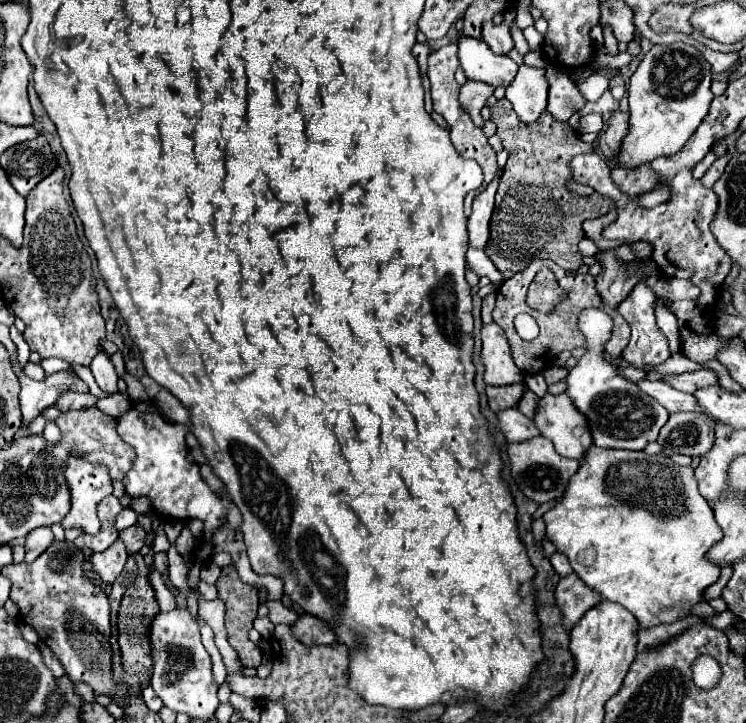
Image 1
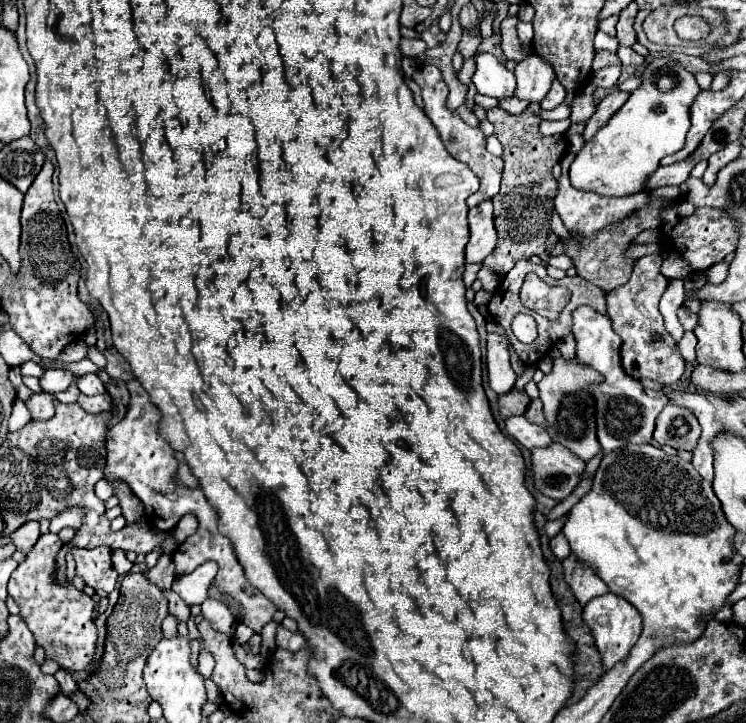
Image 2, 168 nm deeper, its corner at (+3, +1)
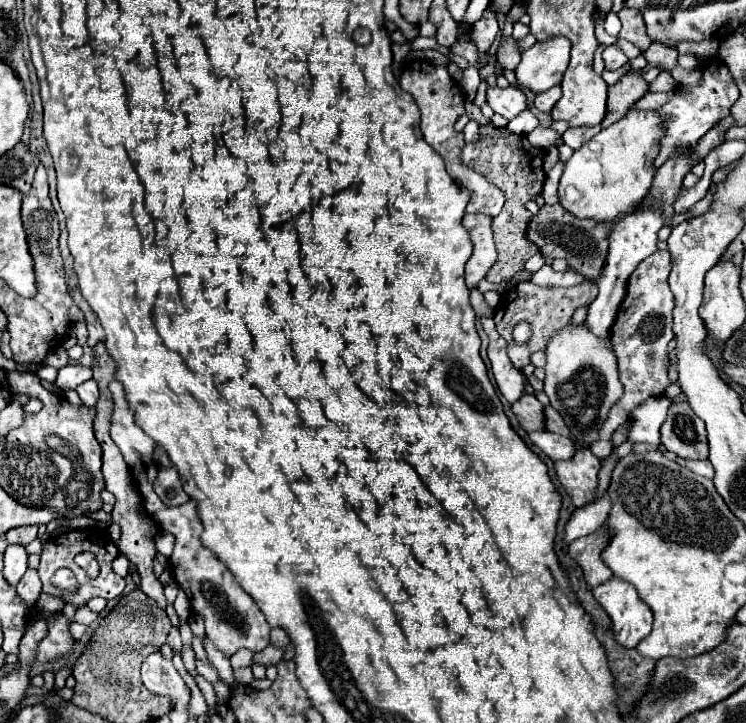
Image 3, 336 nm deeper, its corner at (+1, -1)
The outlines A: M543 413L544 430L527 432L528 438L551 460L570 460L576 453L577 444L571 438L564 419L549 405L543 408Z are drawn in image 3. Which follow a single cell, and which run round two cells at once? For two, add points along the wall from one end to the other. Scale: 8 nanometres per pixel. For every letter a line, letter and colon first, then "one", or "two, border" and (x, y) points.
A: two, border (544, 430), (557, 433), (570, 437)

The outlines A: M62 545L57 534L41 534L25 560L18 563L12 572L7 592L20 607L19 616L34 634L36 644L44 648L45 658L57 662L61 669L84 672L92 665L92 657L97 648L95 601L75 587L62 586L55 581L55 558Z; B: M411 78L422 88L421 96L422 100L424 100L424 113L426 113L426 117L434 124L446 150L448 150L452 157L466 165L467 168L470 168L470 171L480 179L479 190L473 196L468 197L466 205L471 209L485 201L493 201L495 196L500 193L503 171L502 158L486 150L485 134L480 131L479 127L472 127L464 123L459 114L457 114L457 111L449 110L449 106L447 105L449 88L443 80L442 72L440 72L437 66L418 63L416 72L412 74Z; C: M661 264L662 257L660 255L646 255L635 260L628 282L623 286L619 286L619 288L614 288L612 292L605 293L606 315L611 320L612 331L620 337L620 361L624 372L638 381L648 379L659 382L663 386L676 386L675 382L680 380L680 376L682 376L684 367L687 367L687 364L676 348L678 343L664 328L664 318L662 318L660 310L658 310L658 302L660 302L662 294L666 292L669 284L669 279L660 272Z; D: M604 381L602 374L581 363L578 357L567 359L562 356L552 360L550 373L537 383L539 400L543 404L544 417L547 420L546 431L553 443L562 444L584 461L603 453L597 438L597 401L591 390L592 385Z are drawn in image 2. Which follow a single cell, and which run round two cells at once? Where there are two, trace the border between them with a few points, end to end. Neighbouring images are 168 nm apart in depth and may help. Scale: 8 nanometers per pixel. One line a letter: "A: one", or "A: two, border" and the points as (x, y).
A: one
B: one
C: one
D: one

